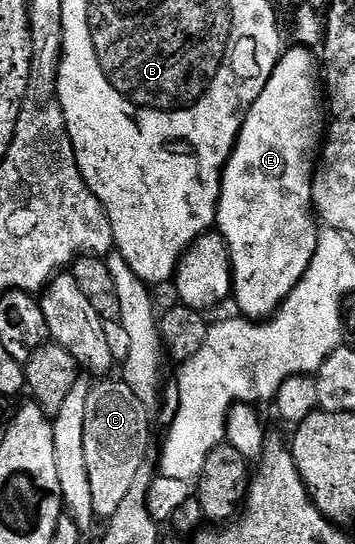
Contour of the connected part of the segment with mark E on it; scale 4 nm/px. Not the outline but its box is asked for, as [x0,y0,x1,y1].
[216,45,326,320]

